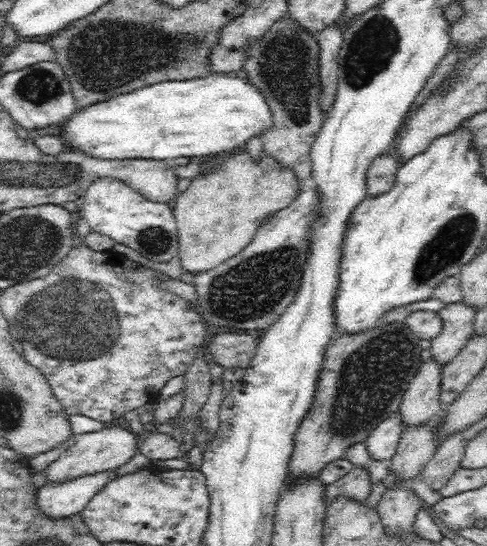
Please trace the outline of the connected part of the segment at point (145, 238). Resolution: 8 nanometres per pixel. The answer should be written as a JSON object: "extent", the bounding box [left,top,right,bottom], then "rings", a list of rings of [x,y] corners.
{"extent":[79,178,178,262],"rings":[[[113,178],[95,180],[85,192],[79,212],[95,233],[109,236],[149,260],[165,262],[178,254],[178,227],[172,203],[147,200],[125,182]]]}

